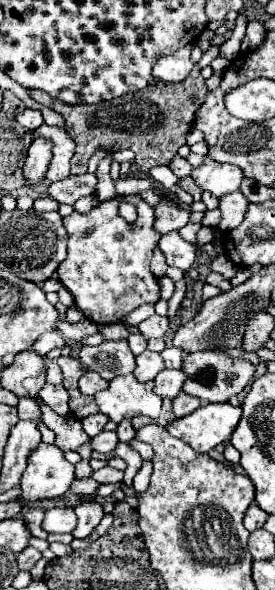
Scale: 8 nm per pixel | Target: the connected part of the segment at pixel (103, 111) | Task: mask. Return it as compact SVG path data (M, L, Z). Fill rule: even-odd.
M194 66L190 76L184 82L170 84L156 80L148 88L140 92L132 92L114 100L106 100L94 106L68 106L64 102L56 102L50 94L42 90L30 90L30 96L48 106L58 110L66 120L66 130L76 142L76 154L72 158L72 174L82 174L88 170L88 160L96 150L116 152L128 148L136 154L136 168L148 172L158 164L170 164L174 154L182 144L186 144L186 134L192 128L194 114L198 106L204 104L208 94L206 82L200 74L200 68Z

